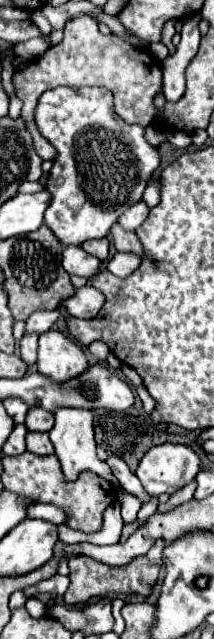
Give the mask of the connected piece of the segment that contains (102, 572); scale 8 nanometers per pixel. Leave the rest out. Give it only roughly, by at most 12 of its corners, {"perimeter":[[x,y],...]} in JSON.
{"perimeter":[[165,543],[129,565],[69,559],[67,605],[93,597],[149,595]]}

